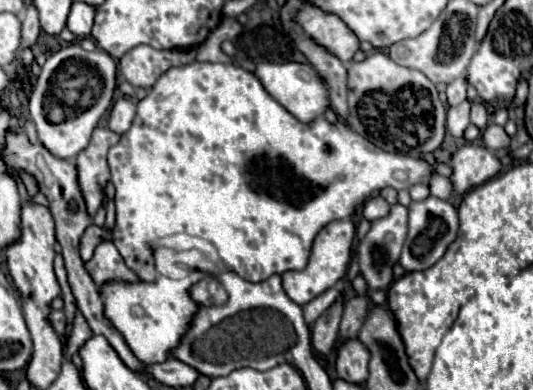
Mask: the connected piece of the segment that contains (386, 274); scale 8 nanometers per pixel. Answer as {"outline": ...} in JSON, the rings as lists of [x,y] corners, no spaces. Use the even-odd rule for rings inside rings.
{"outline":[[[394,204],[390,208],[390,214],[386,218],[374,220],[370,232],[360,240],[358,244],[358,266],[360,266],[360,274],[364,276],[368,290],[376,292],[376,290],[388,290],[392,280],[394,280],[394,266],[398,264],[400,252],[402,252],[402,244],[406,238],[406,230],[408,230],[408,208]]]}

